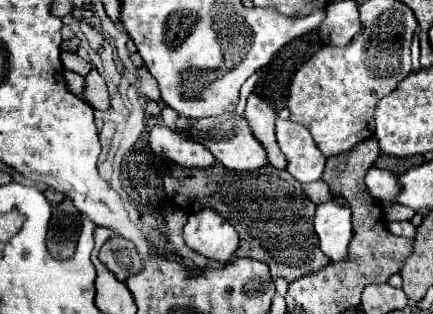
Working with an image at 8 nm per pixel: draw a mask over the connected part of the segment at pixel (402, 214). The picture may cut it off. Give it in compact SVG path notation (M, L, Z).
M393 204L393 206L389 208L389 212L385 214L385 218L387 218L389 222L393 222L393 220L411 220L415 214L417 214L417 212L411 210L411 208L407 208L407 206Z

